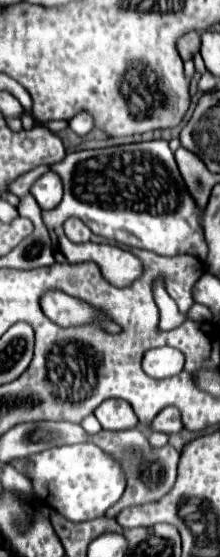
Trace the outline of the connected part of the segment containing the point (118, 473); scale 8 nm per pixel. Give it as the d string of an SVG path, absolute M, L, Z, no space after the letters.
M89 442L51 448L41 454L29 456L29 460L31 464L27 476L33 480L33 486L41 500L73 522L103 516L105 510L113 506L113 502L117 502L125 490L125 474L121 466Z

